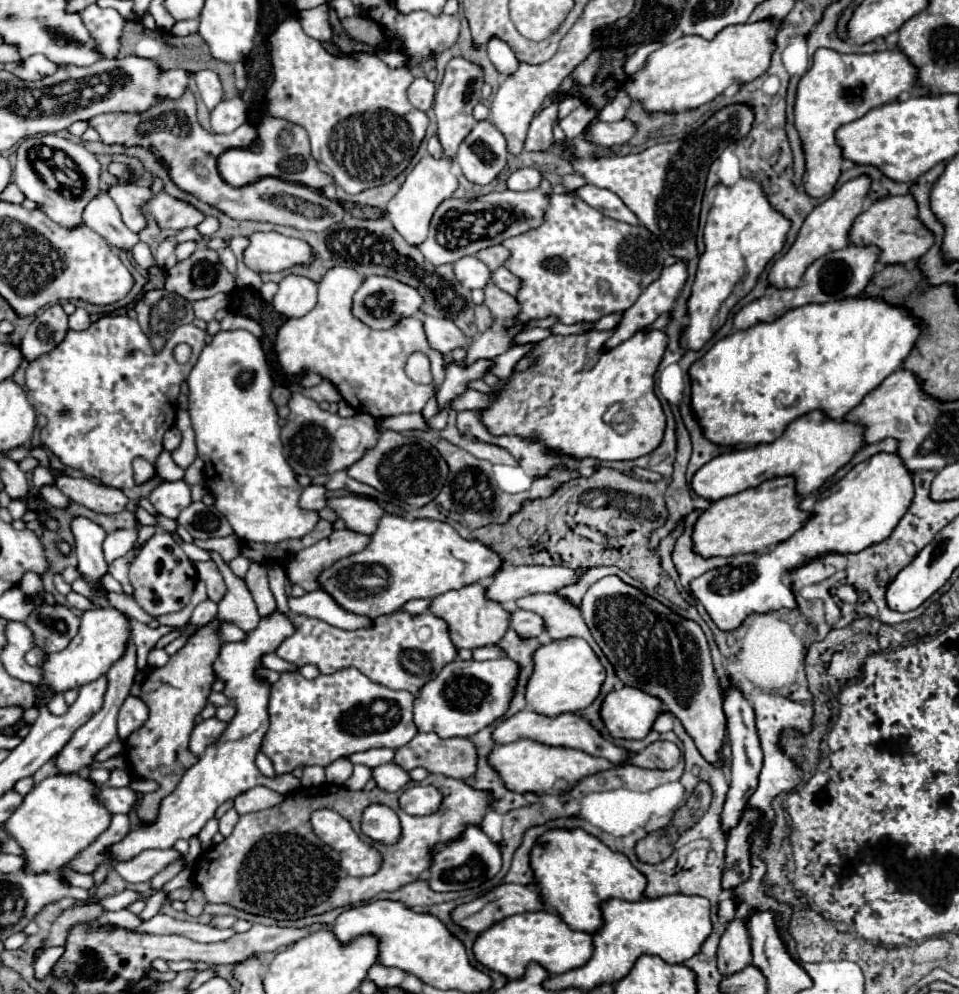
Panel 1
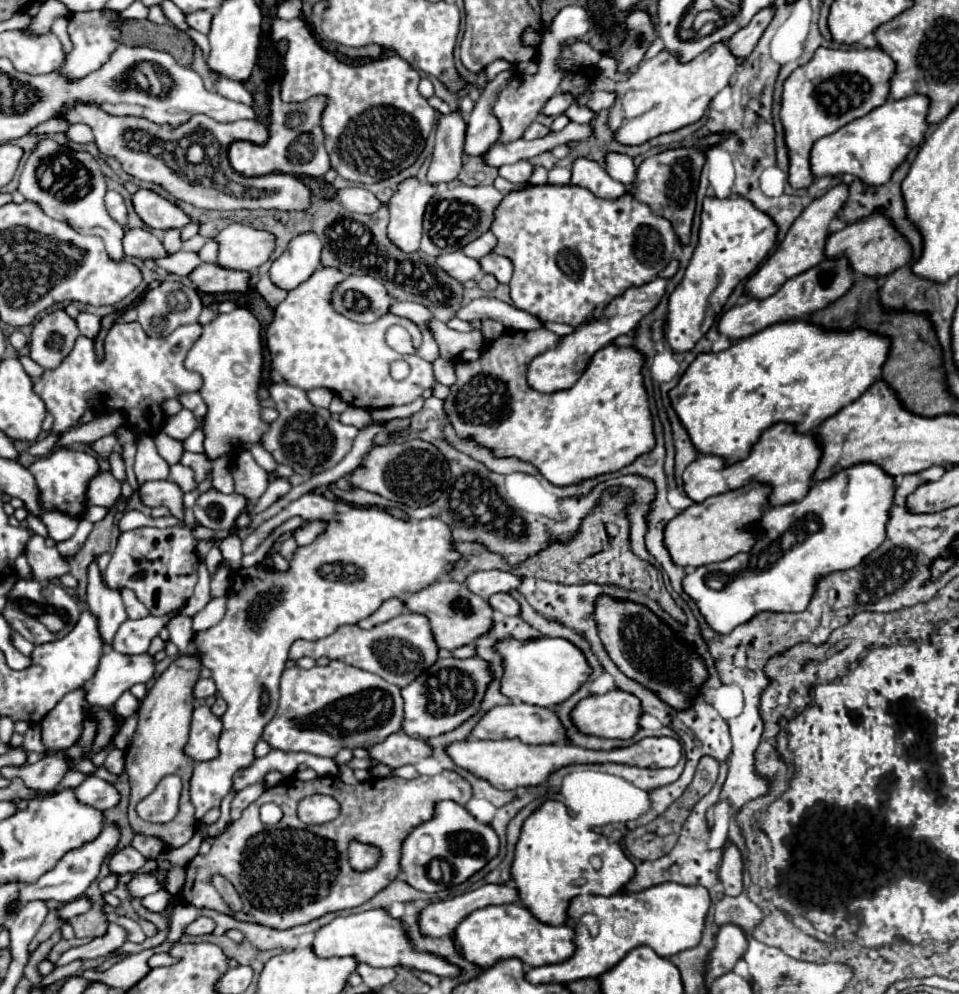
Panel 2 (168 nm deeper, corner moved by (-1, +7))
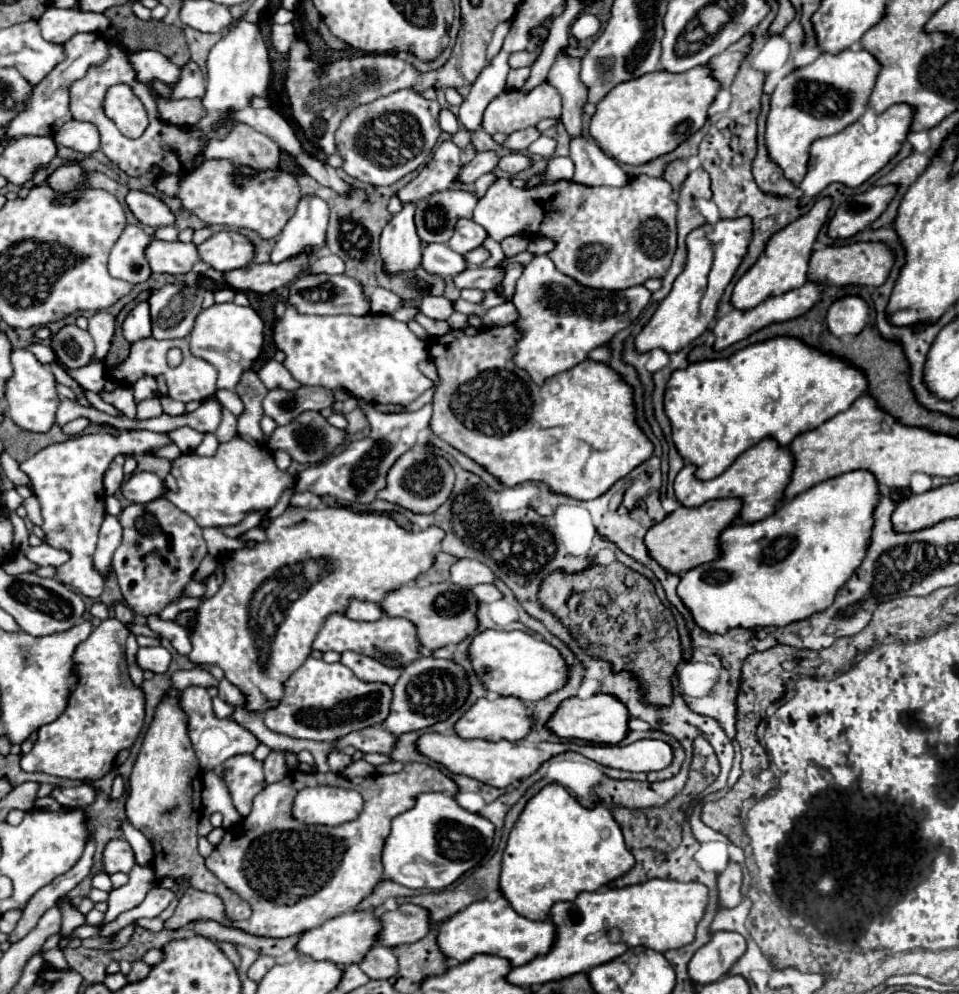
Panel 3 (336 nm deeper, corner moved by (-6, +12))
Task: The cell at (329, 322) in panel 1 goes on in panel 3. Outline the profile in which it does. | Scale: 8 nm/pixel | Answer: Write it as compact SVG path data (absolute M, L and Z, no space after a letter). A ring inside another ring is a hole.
M288 307L284 317L274 327L274 341L286 353L284 367L292 373L296 381L302 385L320 385L326 389L344 387L356 399L364 399L368 403L384 403L384 405L408 405L418 399L426 389L434 383L424 377L418 369L422 359L428 359L426 343L420 341L406 323L392 319L390 315L334 315L334 317L318 317L318 315L302 315L296 309Z

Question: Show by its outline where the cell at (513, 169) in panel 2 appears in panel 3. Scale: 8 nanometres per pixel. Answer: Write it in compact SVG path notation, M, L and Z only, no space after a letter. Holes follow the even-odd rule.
M510 153L510 155L506 155L506 157L502 157L502 159L498 161L498 167L500 167L500 171L504 171L504 173L508 173L508 175L516 175L516 173L520 173L522 169L526 169L530 163L532 163L532 161L530 161L528 157L524 157L524 155L520 155L520 153Z

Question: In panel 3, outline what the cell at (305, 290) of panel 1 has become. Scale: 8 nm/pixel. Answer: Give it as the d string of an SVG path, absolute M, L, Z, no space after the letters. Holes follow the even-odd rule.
M302 195L294 217L286 223L276 239L272 263L286 261L300 249L322 249L328 227L328 205L316 195Z

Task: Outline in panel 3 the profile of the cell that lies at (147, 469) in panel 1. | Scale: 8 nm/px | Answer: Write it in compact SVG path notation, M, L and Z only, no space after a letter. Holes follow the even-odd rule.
M120 385L114 393L98 393L106 403L114 405L118 411L122 411L126 417L134 419L136 415L136 403L134 403L134 387L132 385Z

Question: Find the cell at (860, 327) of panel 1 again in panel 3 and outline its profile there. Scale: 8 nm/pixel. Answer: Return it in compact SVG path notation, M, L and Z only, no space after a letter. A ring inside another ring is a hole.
M776 337L736 351L728 359L690 363L686 369L674 371L666 383L664 411L670 419L672 439L680 457L696 465L696 479L708 481L722 475L738 455L766 437L772 437L780 447L786 447L800 433L820 427L828 419L846 411L852 401L866 393L866 387L868 381L864 381L864 373L856 373L852 365L816 353L816 349L794 337Z

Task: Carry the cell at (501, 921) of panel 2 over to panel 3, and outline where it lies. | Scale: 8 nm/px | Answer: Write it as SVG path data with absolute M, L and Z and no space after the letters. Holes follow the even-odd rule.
M498 897L496 901L484 899L442 921L438 925L436 943L448 959L460 963L472 959L478 953L486 953L504 957L512 967L520 967L524 961L532 961L536 953L548 953L548 945L552 945L552 925L548 925L548 921L530 921L520 917L504 897Z

